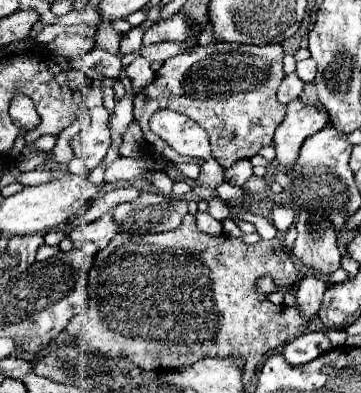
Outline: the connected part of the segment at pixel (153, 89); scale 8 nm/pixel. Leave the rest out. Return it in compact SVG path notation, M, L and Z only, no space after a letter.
M212 42L208 46L190 46L178 56L168 58L154 74L154 80L134 96L134 116L142 128L144 142L154 154L174 164L202 164L200 158L180 156L150 130L148 118L160 108L170 108L192 118L208 132L212 156L222 168L232 166L236 160L256 156L262 146L272 144L274 132L286 114L286 106L276 100L276 90L284 78L282 56L280 44L246 46Z

